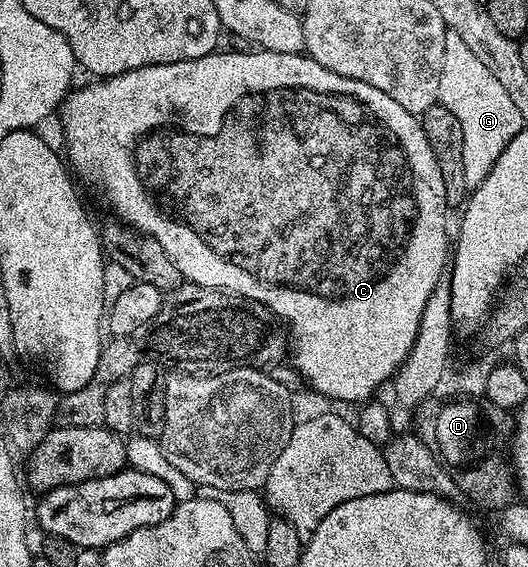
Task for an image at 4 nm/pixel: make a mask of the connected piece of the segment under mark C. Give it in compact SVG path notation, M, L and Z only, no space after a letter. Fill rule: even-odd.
M215 50L209 56L185 60L184 62L172 62L171 64L149 64L136 70L128 70L124 74L107 76L95 79L94 84L86 84L83 88L75 87L66 93L65 99L60 105L62 114L62 136L66 139L65 159L72 169L73 175L79 181L87 180L94 188L102 191L104 199L110 203L110 208L115 217L125 225L150 236L156 242L160 242L167 254L170 255L173 264L181 267L181 273L187 281L198 284L199 289L221 289L224 292L234 293L244 299L253 300L262 304L270 314L279 320L287 320L290 323L289 335L292 337L292 354L294 350L294 368L319 392L330 400L343 400L346 404L361 405L369 401L374 391L382 383L389 381L398 368L408 358L412 350L412 342L416 340L416 330L420 324L420 314L424 312L424 306L432 294L434 287L441 279L442 266L448 260L448 240L446 244L446 195L444 194L444 178L440 178L440 166L436 166L436 154L432 154L432 146L428 146L428 138L424 134L419 117L415 113L404 110L400 102L388 98L388 94L376 90L376 86L368 86L368 82L356 82L352 78L344 78L316 62L312 57L297 52L263 52L261 50L246 50L250 52L238 52L239 50Z

